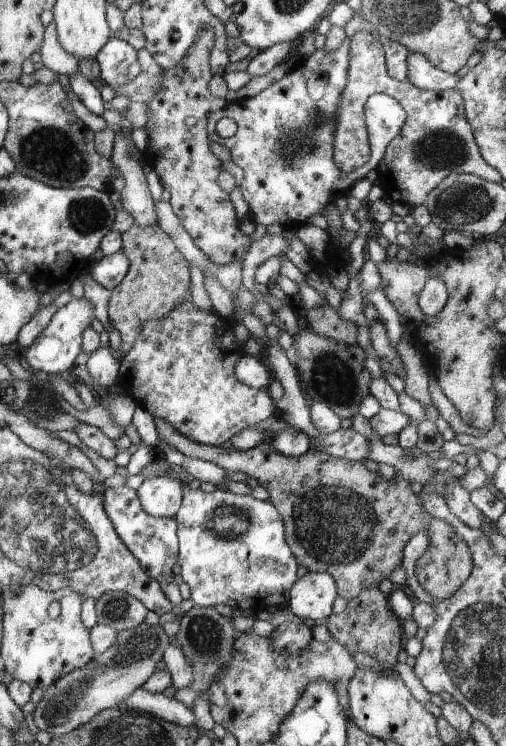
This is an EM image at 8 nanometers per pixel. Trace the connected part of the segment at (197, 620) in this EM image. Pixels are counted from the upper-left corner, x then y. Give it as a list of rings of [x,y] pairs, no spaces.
[[[197,605],[184,614],[180,620],[180,630],[176,635],[178,645],[193,667],[193,681],[187,688],[176,689],[173,695],[183,706],[192,709],[196,700],[209,693],[210,686],[218,679],[218,676],[227,668],[230,658],[234,653],[236,630],[230,615],[218,613],[214,607],[199,608]]]

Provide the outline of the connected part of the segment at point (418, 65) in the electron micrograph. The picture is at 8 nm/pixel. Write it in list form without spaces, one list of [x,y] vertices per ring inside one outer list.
[[[410,53],[407,59],[409,81],[415,88],[428,91],[455,89],[458,76],[435,68],[421,53]]]

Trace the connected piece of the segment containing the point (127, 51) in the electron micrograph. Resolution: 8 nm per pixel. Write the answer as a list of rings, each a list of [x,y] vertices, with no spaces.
[[[113,36],[98,52],[95,60],[102,81],[114,89],[125,86],[142,72],[137,61],[137,51],[128,42]]]

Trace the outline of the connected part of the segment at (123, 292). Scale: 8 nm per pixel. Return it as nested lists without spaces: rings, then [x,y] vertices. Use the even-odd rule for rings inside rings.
[[[135,223],[122,235],[122,253],[128,258],[129,270],[120,285],[112,290],[108,315],[121,335],[122,352],[126,355],[134,346],[146,322],[168,316],[184,296],[191,292],[190,263],[180,255],[172,238],[155,226],[142,227]]]

